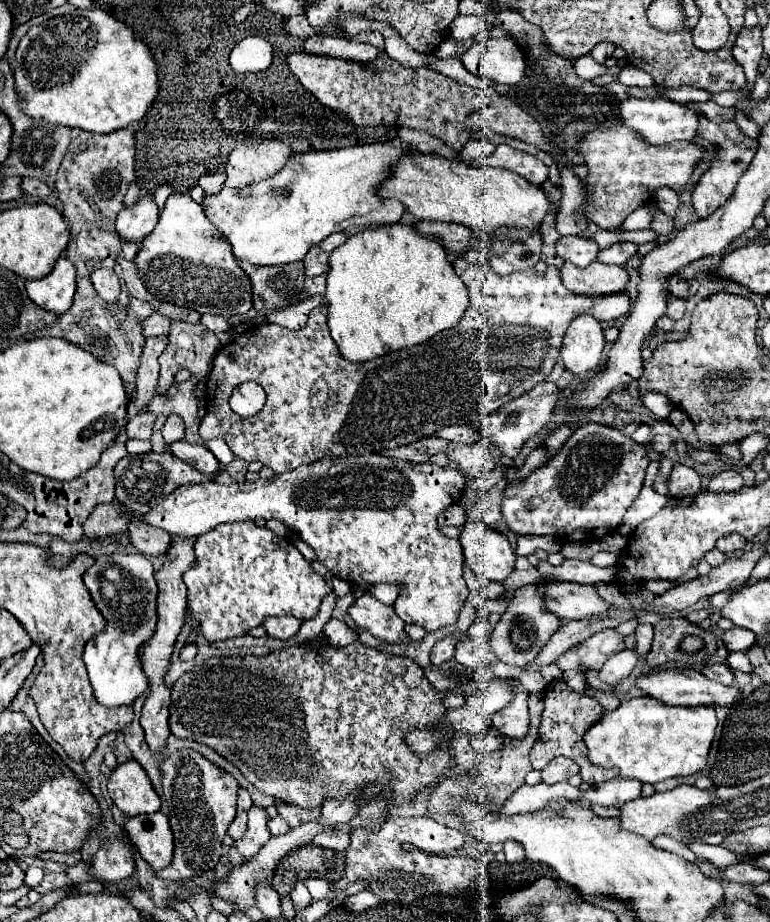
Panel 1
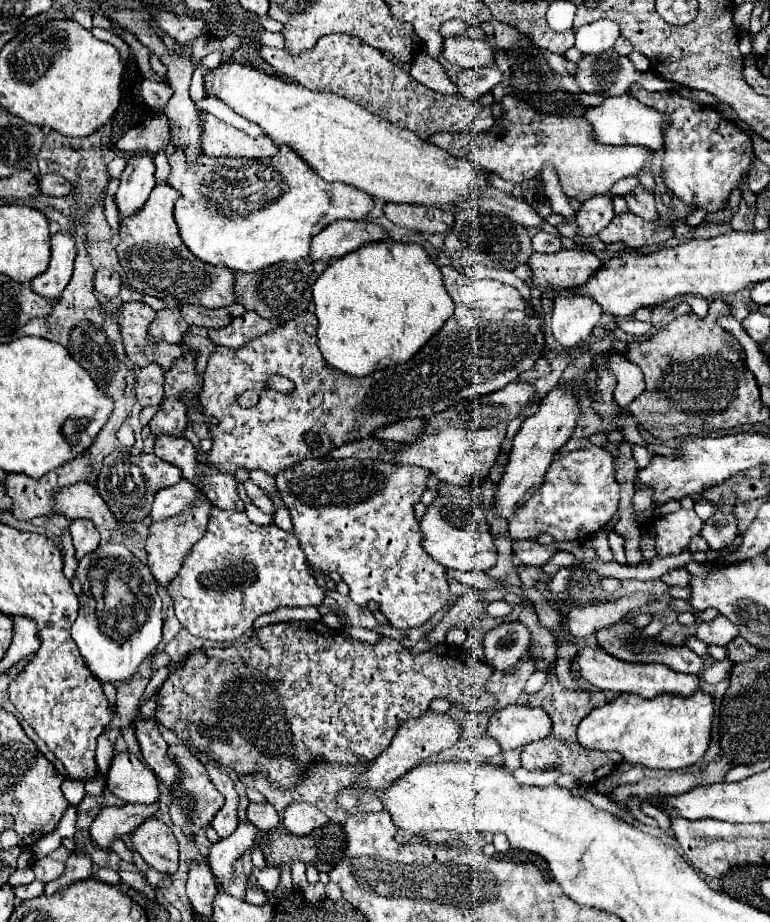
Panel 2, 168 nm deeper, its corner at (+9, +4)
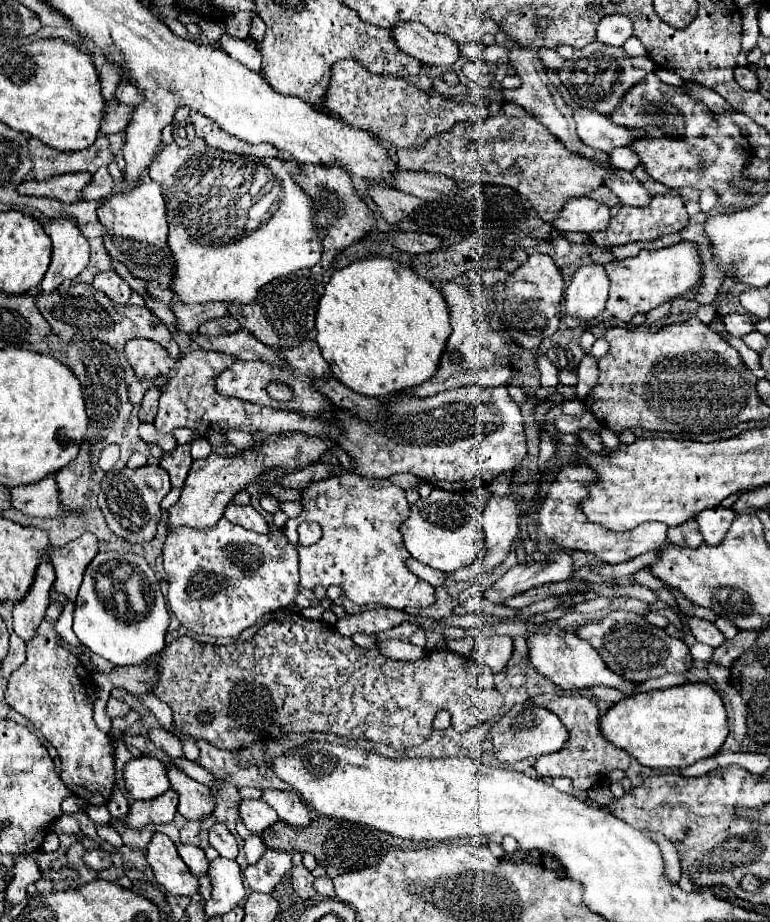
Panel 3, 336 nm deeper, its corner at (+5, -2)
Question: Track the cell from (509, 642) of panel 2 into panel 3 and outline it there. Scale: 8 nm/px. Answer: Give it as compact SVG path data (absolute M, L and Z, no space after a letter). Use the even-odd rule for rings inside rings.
M496 635L474 643L472 659L490 667L494 673L502 671L512 655L512 639L508 635Z

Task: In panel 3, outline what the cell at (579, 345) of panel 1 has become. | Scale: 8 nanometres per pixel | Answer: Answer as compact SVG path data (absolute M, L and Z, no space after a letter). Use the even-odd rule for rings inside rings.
M582 263L566 289L566 311L570 317L588 321L598 317L608 299L608 275L602 263Z

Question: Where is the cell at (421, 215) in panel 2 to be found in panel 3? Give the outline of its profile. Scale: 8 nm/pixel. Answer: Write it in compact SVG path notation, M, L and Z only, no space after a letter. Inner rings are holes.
M380 183L370 185L368 195L376 203L378 211L382 213L382 217L392 225L398 223L400 219L410 215L410 211L416 211L422 205L422 201L418 197L402 193L402 191L396 191L396 189L380 185Z

